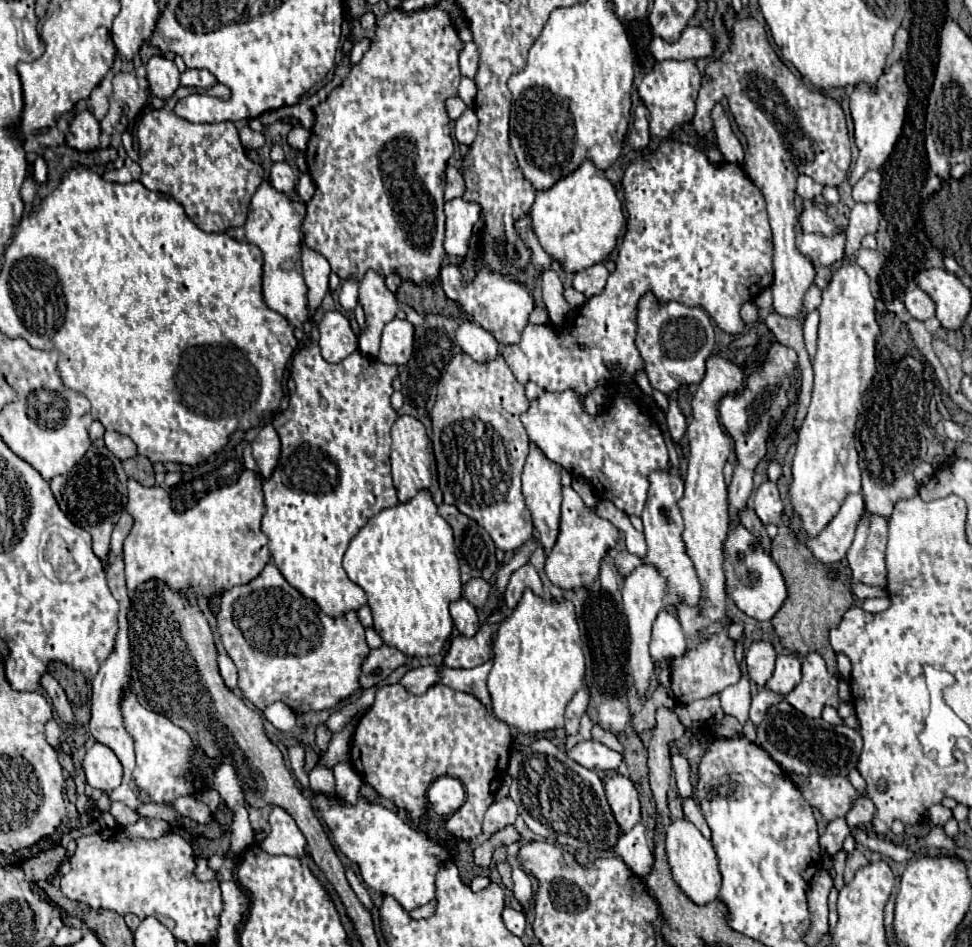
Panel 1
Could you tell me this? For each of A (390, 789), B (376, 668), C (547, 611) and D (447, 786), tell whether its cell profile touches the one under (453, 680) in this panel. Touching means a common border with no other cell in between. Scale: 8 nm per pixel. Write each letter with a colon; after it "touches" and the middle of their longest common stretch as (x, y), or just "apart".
A: touches (468, 693)
B: apart
C: touches (487, 686)
D: apart

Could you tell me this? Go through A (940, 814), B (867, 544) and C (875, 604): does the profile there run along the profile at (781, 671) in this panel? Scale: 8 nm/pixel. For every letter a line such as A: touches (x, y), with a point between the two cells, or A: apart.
A: apart
B: apart
C: apart

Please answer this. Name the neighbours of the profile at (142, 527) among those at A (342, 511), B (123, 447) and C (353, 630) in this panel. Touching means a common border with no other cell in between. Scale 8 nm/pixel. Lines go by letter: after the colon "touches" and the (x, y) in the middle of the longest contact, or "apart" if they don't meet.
A: touches (261, 519)
B: apart
C: touches (247, 581)

